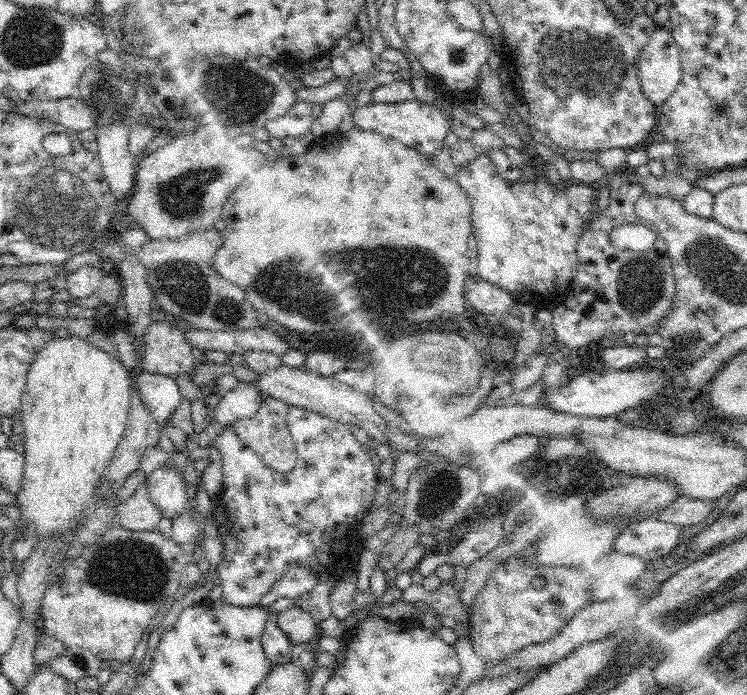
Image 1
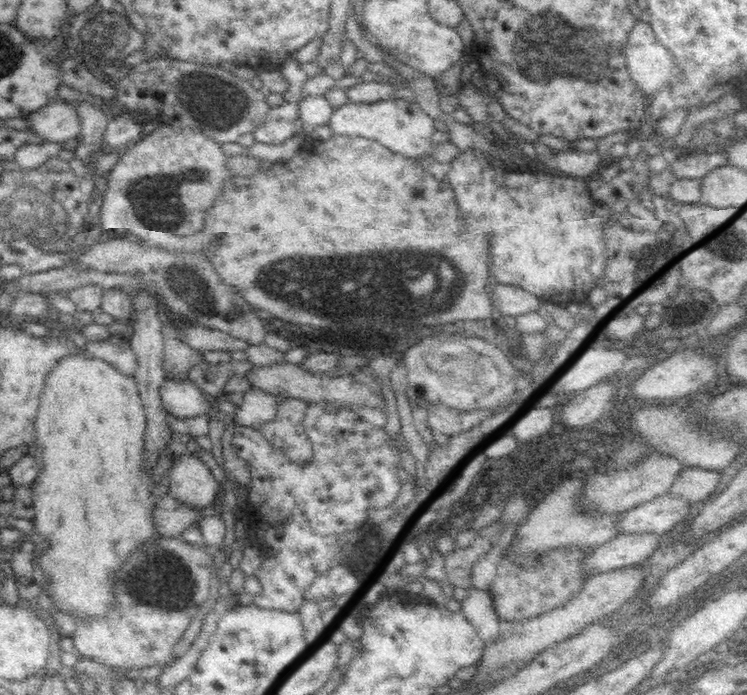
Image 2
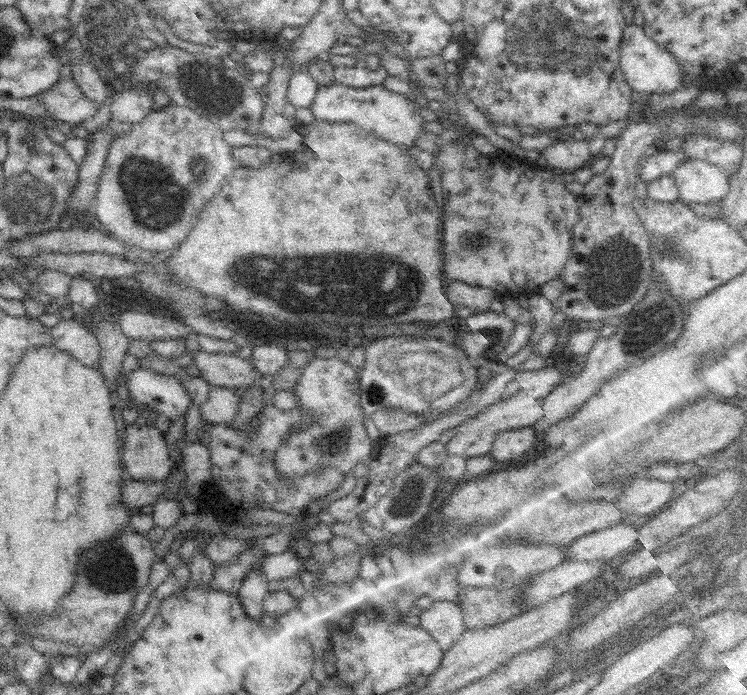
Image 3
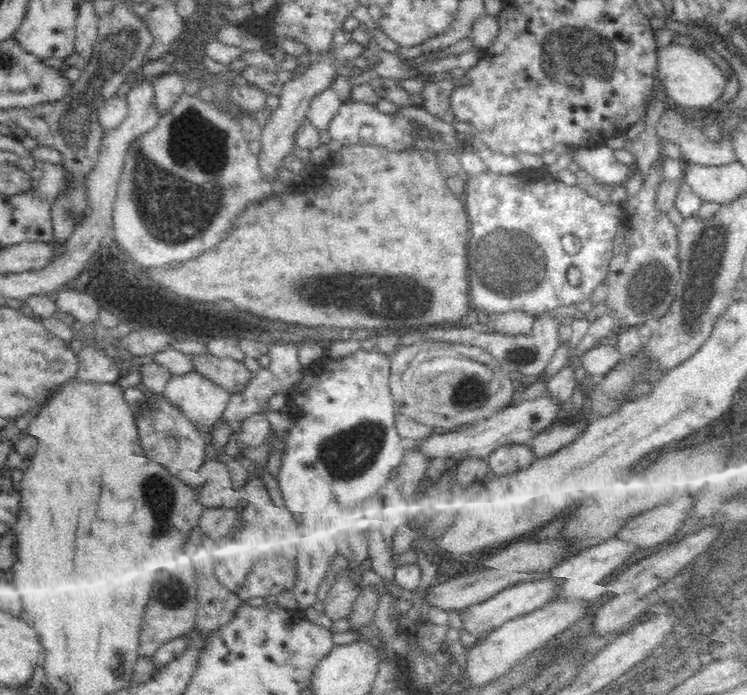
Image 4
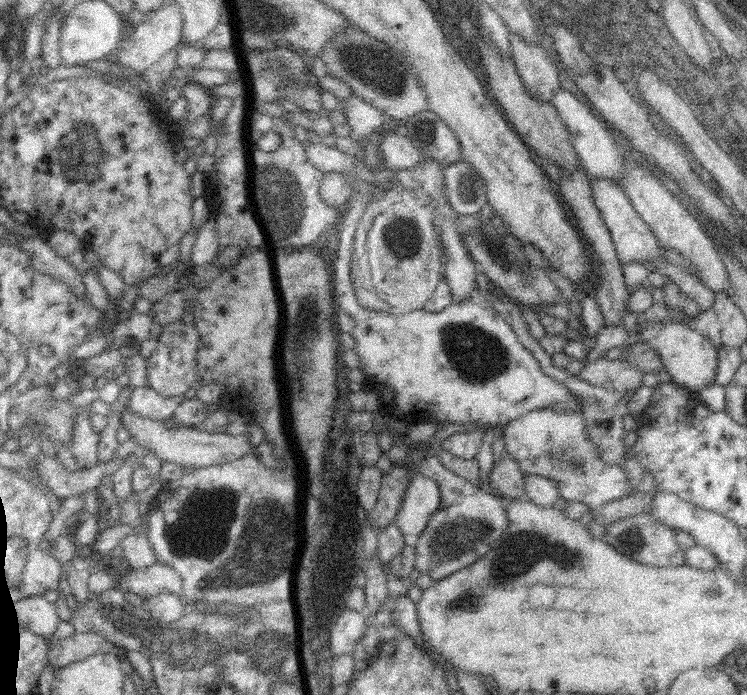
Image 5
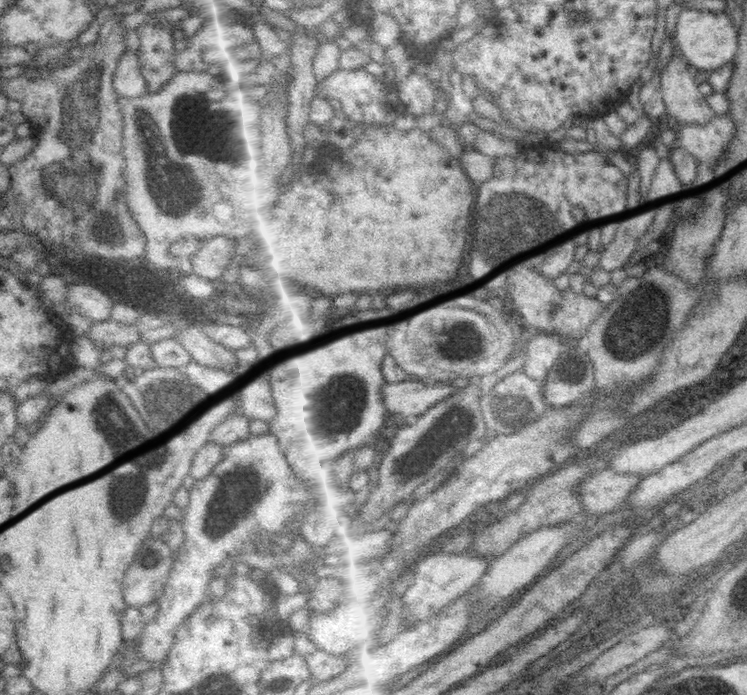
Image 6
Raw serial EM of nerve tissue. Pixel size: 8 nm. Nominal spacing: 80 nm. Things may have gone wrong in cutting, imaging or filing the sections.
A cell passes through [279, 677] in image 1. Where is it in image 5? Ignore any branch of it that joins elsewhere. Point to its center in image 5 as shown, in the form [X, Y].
[689, 356]

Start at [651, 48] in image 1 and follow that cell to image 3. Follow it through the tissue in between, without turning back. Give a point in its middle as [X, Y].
[651, 69]

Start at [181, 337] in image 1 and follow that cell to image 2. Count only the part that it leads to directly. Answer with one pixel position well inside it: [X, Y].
[178, 358]

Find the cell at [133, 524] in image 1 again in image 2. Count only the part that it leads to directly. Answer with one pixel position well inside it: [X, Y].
[173, 518]

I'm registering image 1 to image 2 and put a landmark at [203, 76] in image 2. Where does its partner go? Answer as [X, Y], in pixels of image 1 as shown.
[226, 66]

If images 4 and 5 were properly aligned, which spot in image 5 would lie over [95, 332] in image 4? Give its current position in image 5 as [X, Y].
[364, 614]

